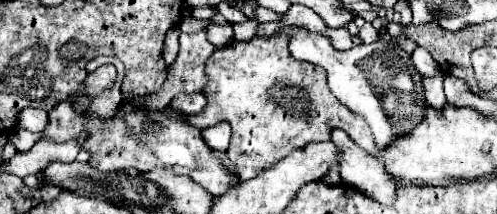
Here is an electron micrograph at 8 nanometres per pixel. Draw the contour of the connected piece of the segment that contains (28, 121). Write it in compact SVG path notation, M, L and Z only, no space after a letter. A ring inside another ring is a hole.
M26 108L18 115L18 126L33 133L42 132L48 122L46 111Z

